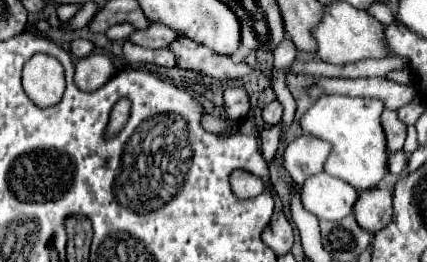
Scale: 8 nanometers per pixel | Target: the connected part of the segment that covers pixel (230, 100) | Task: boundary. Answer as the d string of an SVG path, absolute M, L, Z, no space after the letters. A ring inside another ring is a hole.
M225 87L225 107L231 121L239 121L249 111L249 95L243 87Z

